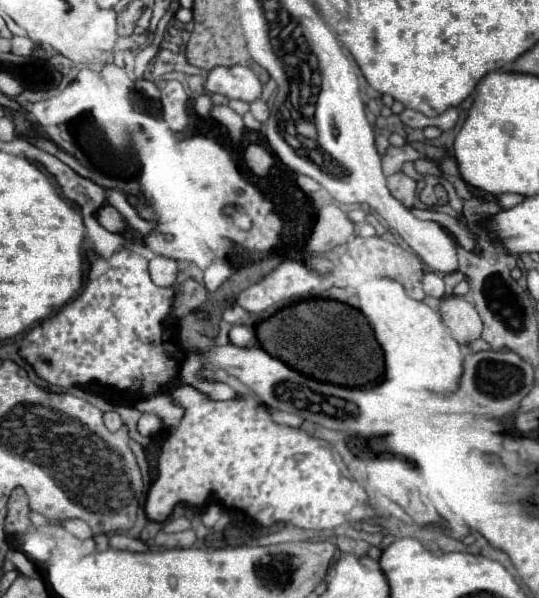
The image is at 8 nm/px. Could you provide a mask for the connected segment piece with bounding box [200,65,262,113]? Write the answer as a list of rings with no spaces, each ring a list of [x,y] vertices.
[[[214,67],[206,77],[206,93],[200,95],[200,105],[204,113],[210,111],[210,93],[220,93],[228,99],[242,99],[242,101],[256,101],[262,95],[262,83],[254,75],[250,67]]]

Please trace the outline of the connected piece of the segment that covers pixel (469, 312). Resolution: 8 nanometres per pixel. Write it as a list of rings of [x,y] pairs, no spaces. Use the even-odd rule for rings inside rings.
[[[446,297],[440,303],[440,315],[450,335],[460,345],[470,345],[482,335],[482,319],[472,303],[464,297]]]

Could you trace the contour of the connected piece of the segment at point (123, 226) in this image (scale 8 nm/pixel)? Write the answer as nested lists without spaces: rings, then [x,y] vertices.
[[[106,203],[106,205],[102,205],[98,211],[96,211],[96,221],[106,229],[106,231],[110,231],[110,233],[118,233],[118,235],[124,235],[126,233],[126,229],[130,227],[128,225],[128,221],[126,221],[126,217],[124,215],[120,215],[120,211],[118,209],[114,209],[110,203]]]

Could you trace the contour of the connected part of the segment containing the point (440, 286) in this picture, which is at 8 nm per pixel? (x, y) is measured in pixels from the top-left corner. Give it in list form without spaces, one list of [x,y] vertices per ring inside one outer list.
[[[426,273],[424,275],[424,281],[422,281],[422,285],[424,285],[424,293],[426,295],[432,295],[432,297],[438,297],[438,299],[442,299],[444,297],[444,281],[442,281],[442,275],[440,273]]]

